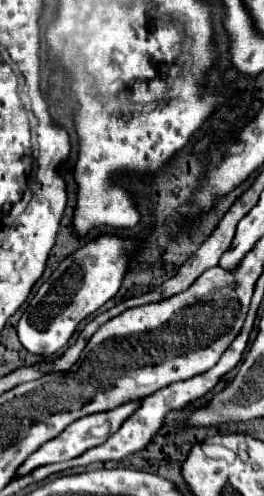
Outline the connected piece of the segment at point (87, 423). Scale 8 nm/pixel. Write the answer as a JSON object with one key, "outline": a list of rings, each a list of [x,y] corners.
{"outline":[[[133,400],[129,404],[123,404],[123,406],[117,406],[109,412],[97,412],[93,416],[83,416],[81,420],[73,422],[69,428],[65,428],[65,432],[61,432],[61,436],[55,436],[53,440],[49,440],[49,444],[43,444],[37,452],[33,452],[33,456],[29,456],[29,460],[25,460],[25,464],[21,464],[21,468],[17,470],[17,476],[23,476],[23,474],[29,474],[33,468],[37,466],[45,466],[45,464],[53,464],[53,462],[65,462],[65,460],[71,460],[71,458],[77,458],[81,456],[87,448],[93,448],[93,446],[99,446],[103,444],[113,432],[117,432],[117,428],[121,428],[121,424],[137,410],[141,408],[141,400]]]}

